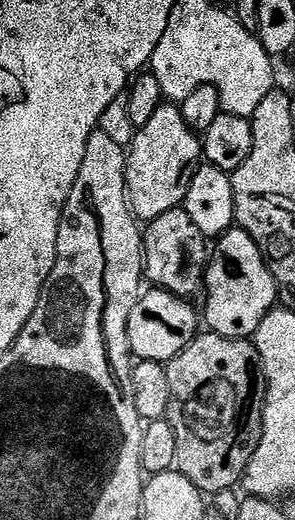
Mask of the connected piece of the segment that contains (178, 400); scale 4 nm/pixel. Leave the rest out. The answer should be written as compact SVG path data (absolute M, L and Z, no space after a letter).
M211 331L201 332L192 338L191 343L178 354L174 360L167 362L166 365L166 383L170 387L170 399L168 400L168 412L166 420L170 427L174 427L174 444L178 447L176 452L175 472L186 475L194 487L198 487L201 493L211 495L211 493L227 494L232 488L241 484L246 467L254 455L254 451L260 442L260 410L262 408L261 398L258 396L258 362L256 359L256 346L251 340L235 341L229 337L223 337Z

